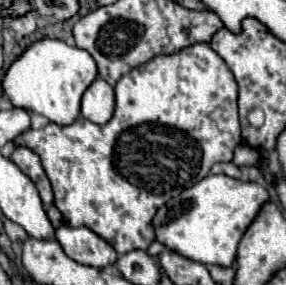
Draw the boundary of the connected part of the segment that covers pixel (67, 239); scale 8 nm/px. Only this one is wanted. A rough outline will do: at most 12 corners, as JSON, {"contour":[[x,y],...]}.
{"contour":[[86,227],[56,229],[64,253],[102,269],[118,261],[114,247]]}

